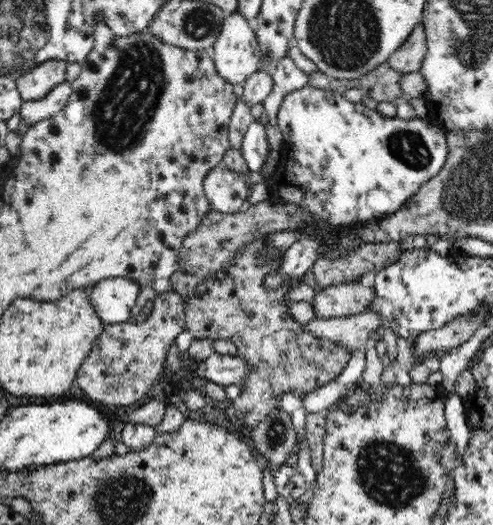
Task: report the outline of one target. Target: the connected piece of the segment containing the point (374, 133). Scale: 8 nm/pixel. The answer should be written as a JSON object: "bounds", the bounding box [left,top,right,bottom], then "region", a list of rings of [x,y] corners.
{"bounds":[276,84,450,260],"region":[[[307,84],[299,90],[285,94],[277,108],[276,121],[287,144],[289,166],[283,172],[285,184],[307,186],[307,188],[285,188],[279,194],[283,200],[287,200],[285,203],[299,207],[301,211],[313,217],[311,227],[303,222],[303,225],[293,232],[298,232],[298,240],[299,238],[318,240],[320,257],[326,260],[343,260],[365,247],[367,243],[358,236],[359,226],[363,226],[363,223],[371,219],[382,219],[397,212],[417,194],[424,182],[442,171],[450,153],[444,130],[431,125],[425,118],[403,120],[399,117],[387,117],[367,108],[363,102],[350,102],[331,88],[319,89]]]}

